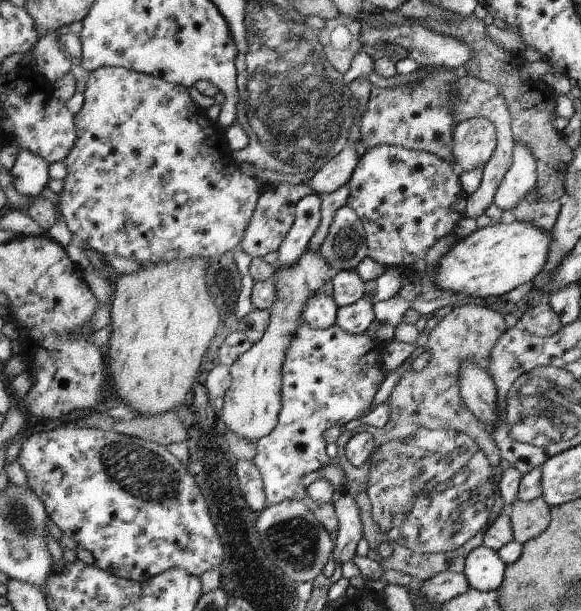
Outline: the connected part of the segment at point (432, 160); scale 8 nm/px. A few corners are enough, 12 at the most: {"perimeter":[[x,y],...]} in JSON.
{"perimeter":[[374,146],[347,204],[368,257],[403,268],[466,216],[460,171]]}

